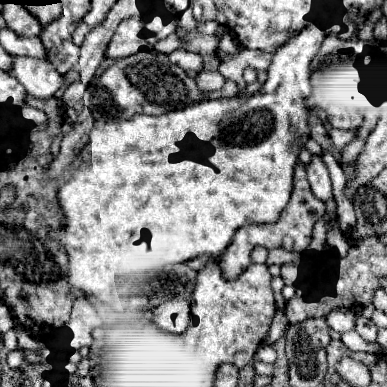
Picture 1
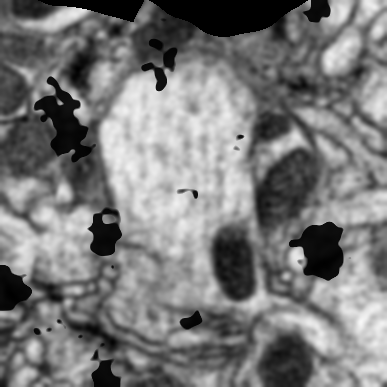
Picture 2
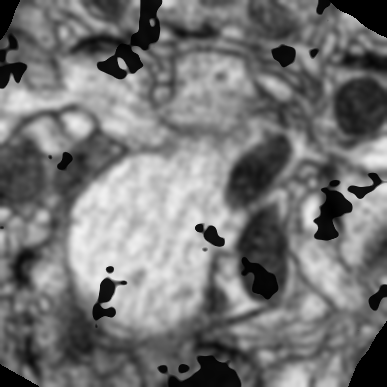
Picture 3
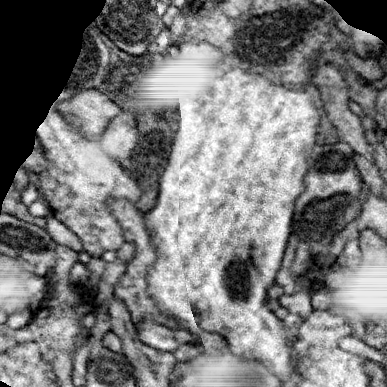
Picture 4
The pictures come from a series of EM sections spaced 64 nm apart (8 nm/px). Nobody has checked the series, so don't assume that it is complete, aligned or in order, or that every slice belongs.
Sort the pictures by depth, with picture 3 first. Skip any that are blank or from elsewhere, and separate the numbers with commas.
3, 2, 1, 4

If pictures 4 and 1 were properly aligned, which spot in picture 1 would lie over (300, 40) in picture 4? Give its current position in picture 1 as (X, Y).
(24, 229)

